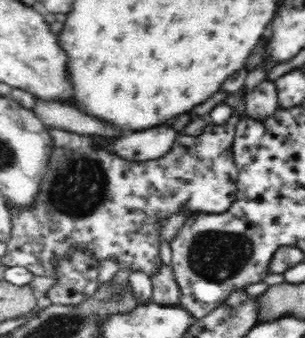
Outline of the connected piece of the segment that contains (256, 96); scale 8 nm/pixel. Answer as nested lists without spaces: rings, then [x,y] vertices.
[[[267,79],[245,93],[243,105],[243,116],[254,120],[264,120],[270,116],[278,109],[276,87],[273,82]]]

